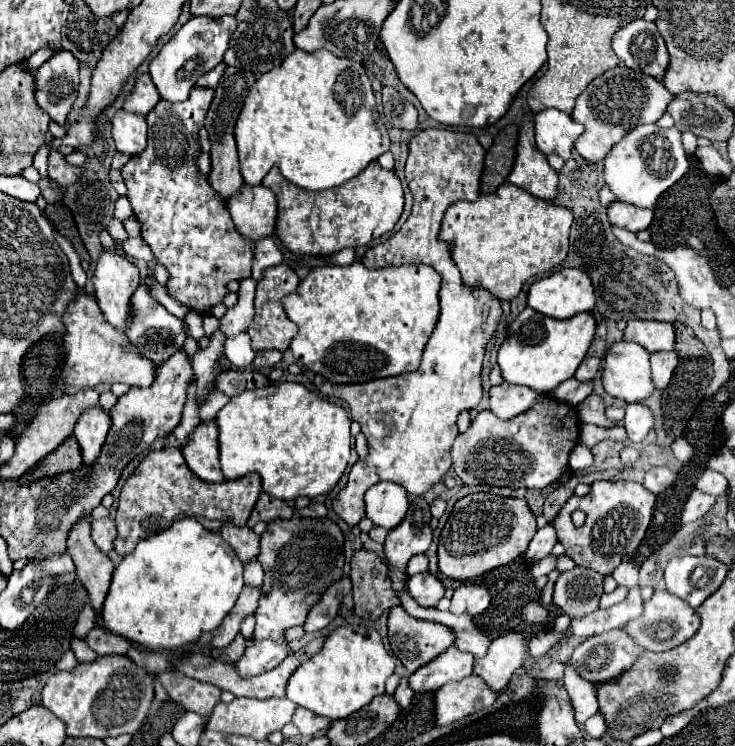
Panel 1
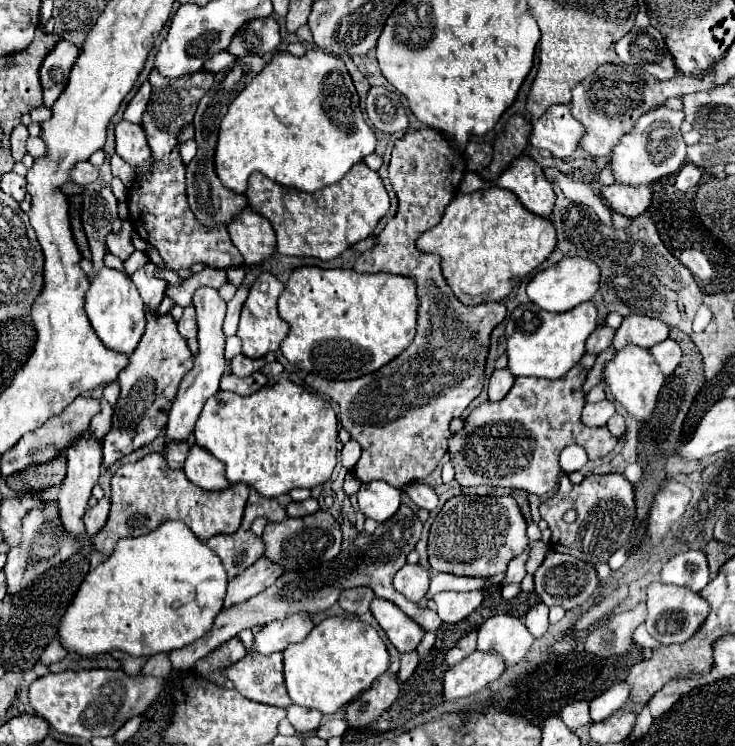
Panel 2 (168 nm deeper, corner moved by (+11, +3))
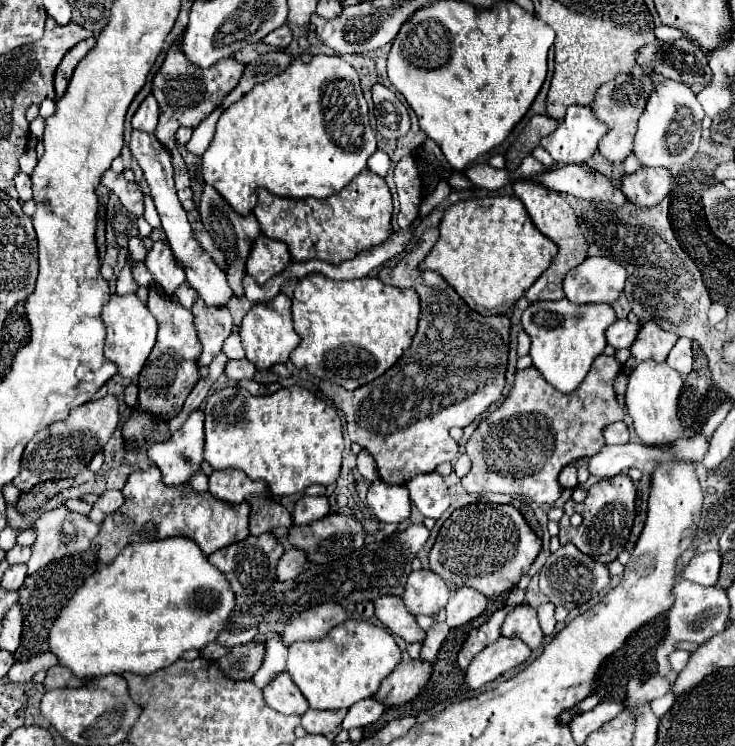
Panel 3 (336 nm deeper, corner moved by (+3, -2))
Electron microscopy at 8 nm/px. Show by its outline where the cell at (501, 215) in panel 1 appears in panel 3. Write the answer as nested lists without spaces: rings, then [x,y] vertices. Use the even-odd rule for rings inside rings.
[[[475,197],[451,205],[439,223],[439,241],[421,269],[439,271],[461,299],[481,315],[501,315],[541,277],[557,255],[557,245],[531,221],[517,197]]]

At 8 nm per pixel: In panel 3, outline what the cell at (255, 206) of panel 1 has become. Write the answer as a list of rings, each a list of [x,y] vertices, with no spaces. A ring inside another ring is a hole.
[[[259,235],[253,241],[249,259],[247,259],[247,273],[257,281],[257,285],[263,285],[273,275],[281,273],[291,263],[289,249],[283,241],[269,239],[267,235]]]

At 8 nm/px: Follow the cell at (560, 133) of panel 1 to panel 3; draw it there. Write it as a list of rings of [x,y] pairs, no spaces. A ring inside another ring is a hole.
[[[573,105],[567,109],[565,119],[559,121],[559,127],[541,139],[541,147],[547,149],[559,165],[585,163],[605,133],[607,125],[595,119],[589,107]]]

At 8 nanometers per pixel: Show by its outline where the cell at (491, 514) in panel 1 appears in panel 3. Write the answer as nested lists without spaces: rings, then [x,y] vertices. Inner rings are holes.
[[[471,503],[453,511],[443,523],[429,553],[429,565],[431,571],[441,575],[447,583],[457,583],[459,587],[467,585],[493,597],[513,589],[513,585],[529,571],[539,551],[541,539],[533,533],[517,507]]]

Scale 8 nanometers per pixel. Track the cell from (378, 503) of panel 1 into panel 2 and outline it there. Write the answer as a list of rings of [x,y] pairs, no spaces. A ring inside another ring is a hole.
[[[375,480],[369,484],[361,484],[359,492],[357,492],[357,500],[359,500],[359,508],[367,518],[373,518],[377,522],[385,522],[387,518],[391,518],[397,508],[399,508],[399,496],[401,490]]]

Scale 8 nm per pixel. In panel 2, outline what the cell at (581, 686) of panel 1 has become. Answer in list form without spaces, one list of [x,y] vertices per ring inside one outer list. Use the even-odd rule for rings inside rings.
[[[581,700],[581,702],[569,704],[569,706],[561,712],[561,720],[563,720],[565,726],[569,726],[571,730],[577,730],[577,728],[589,724],[589,722],[591,722],[591,716],[589,716],[589,702]]]

